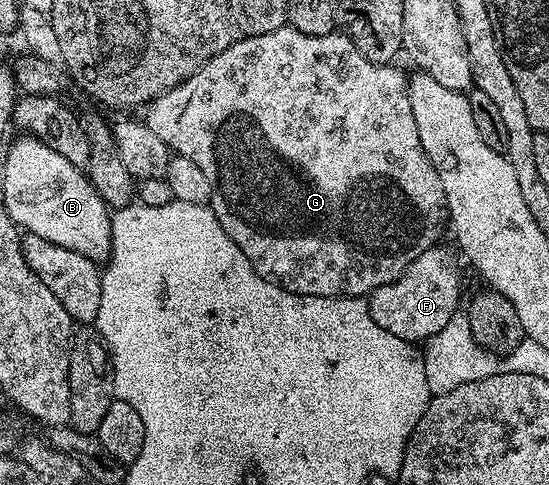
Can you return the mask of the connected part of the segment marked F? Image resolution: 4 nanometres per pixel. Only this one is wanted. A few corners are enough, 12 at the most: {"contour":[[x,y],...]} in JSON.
{"contour":[[430,246],[366,299],[385,332],[432,338],[460,309],[454,249]]}

